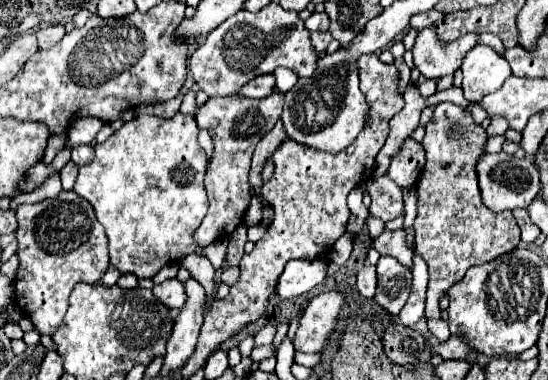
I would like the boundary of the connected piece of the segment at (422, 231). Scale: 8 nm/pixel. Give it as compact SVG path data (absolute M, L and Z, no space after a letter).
M442 102L434 110L434 118L426 126L422 146L426 150L426 168L422 170L418 192L418 216L414 220L416 250L426 260L430 284L426 294L426 318L440 320L440 296L458 280L466 270L476 264L486 264L502 254L512 252L520 244L520 228L510 210L492 212L480 200L476 162L484 154L482 146L486 132L474 124L468 110L456 104Z

